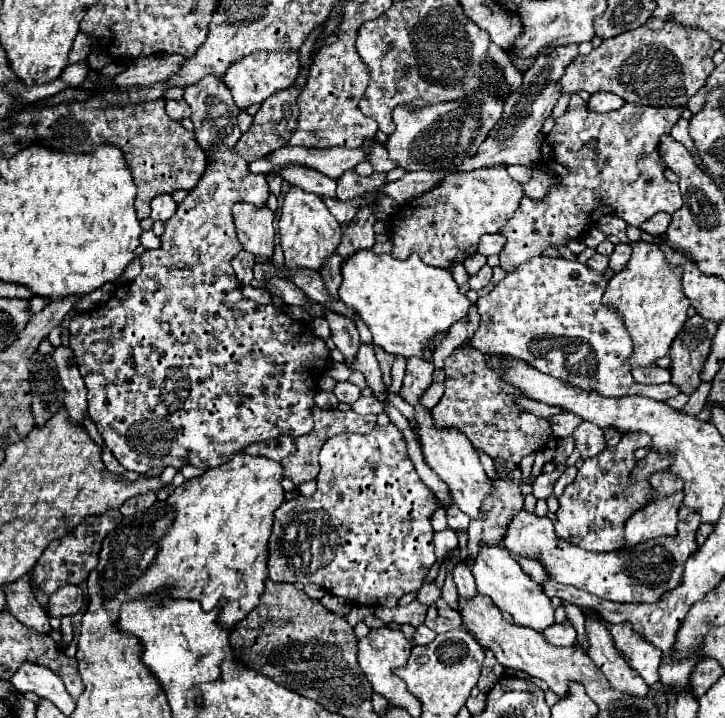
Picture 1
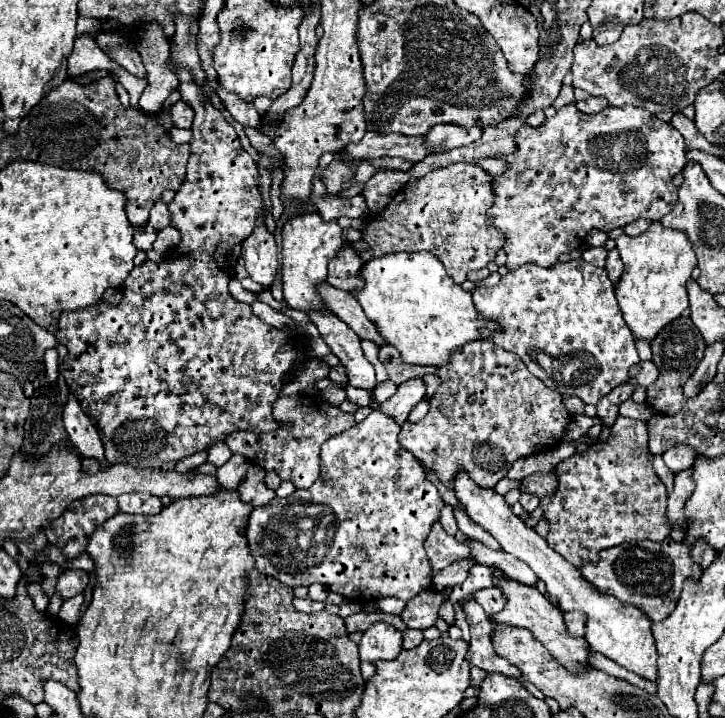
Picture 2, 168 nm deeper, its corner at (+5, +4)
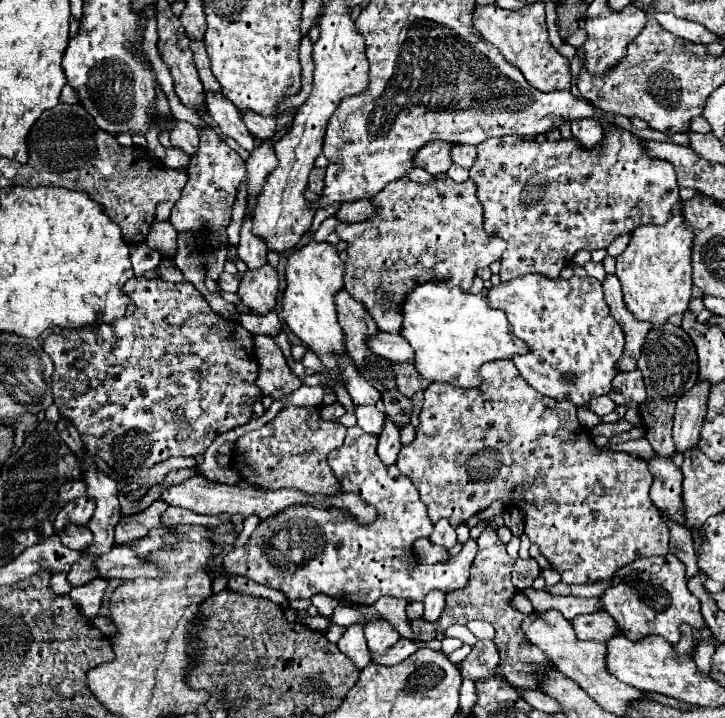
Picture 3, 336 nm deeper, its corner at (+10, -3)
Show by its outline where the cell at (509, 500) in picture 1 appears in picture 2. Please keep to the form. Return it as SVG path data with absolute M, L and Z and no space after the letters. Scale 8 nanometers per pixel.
M457 561L457 563L437 571L435 577L433 577L433 589L441 593L445 589L451 589L451 587L463 583L467 579L469 565L473 565L473 561Z

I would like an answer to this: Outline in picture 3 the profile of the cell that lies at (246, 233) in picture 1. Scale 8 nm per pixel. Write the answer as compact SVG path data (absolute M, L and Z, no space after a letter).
M266 262L264 266L256 268L256 272L246 270L244 278L240 282L238 296L242 302L252 308L258 314L268 314L268 310L274 308L276 296L278 296L278 274L276 270Z

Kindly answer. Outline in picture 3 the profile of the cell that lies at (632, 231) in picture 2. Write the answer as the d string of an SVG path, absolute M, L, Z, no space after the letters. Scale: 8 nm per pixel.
M624 234L624 236L618 236L610 246L608 246L608 254L610 256L620 256L622 252L624 252L624 248L628 246L628 242L630 242L630 234Z

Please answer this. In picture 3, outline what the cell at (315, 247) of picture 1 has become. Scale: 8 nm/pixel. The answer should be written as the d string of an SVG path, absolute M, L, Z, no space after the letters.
M310 240L300 250L292 252L286 260L286 290L282 294L282 316L286 326L306 344L310 346L328 370L328 376L334 376L342 382L340 370L336 368L336 360L332 352L346 352L344 334L336 318L334 294L344 286L344 264L338 256L338 250L330 242Z

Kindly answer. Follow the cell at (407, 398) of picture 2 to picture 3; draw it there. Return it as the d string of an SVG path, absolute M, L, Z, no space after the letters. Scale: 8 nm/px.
M386 418L384 420L384 432L380 432L380 442L378 442L378 456L384 464L394 464L398 450L400 450L400 434L398 434L398 426Z

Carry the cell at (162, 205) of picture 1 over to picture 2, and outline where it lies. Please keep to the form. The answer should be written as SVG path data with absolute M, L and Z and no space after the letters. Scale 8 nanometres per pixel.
M157 201L157 205L153 205L151 215L149 215L149 225L155 231L161 231L161 229L171 225L171 213L169 213L169 209L167 209L167 205L163 201Z

